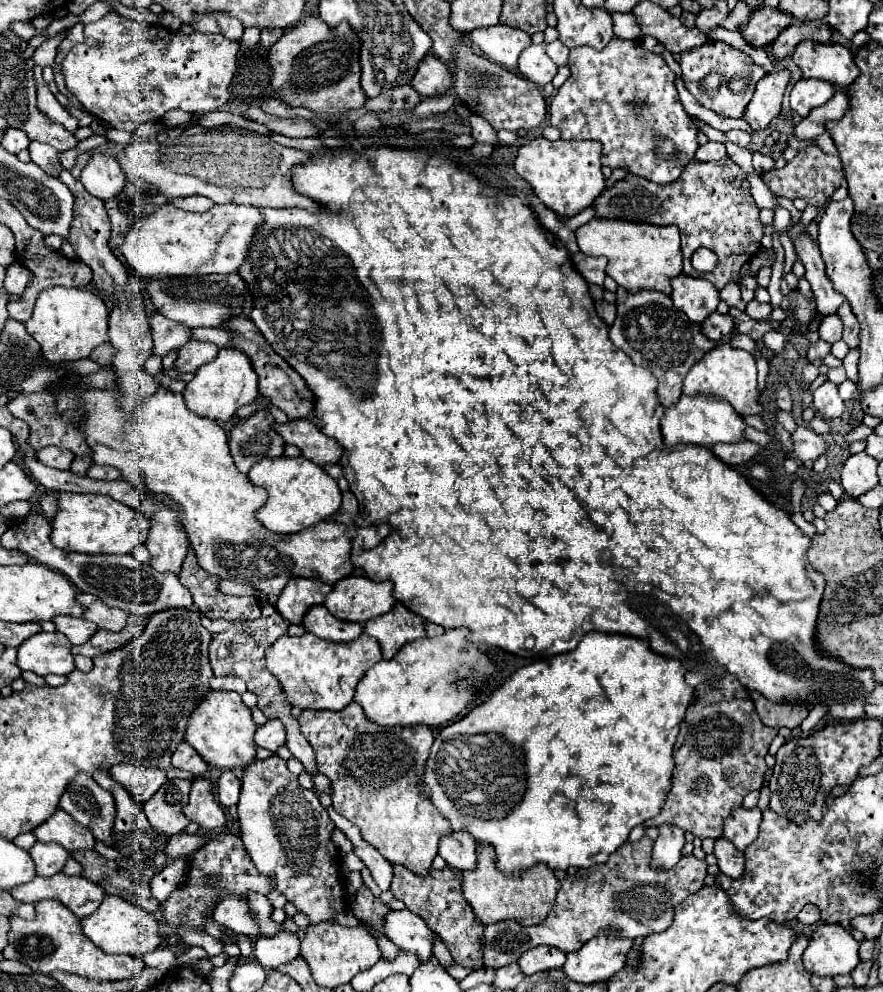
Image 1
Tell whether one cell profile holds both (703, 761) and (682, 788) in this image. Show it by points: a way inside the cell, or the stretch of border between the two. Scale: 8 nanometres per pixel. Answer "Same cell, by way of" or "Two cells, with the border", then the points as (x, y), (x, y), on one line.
Same cell, by way of (693, 774)

